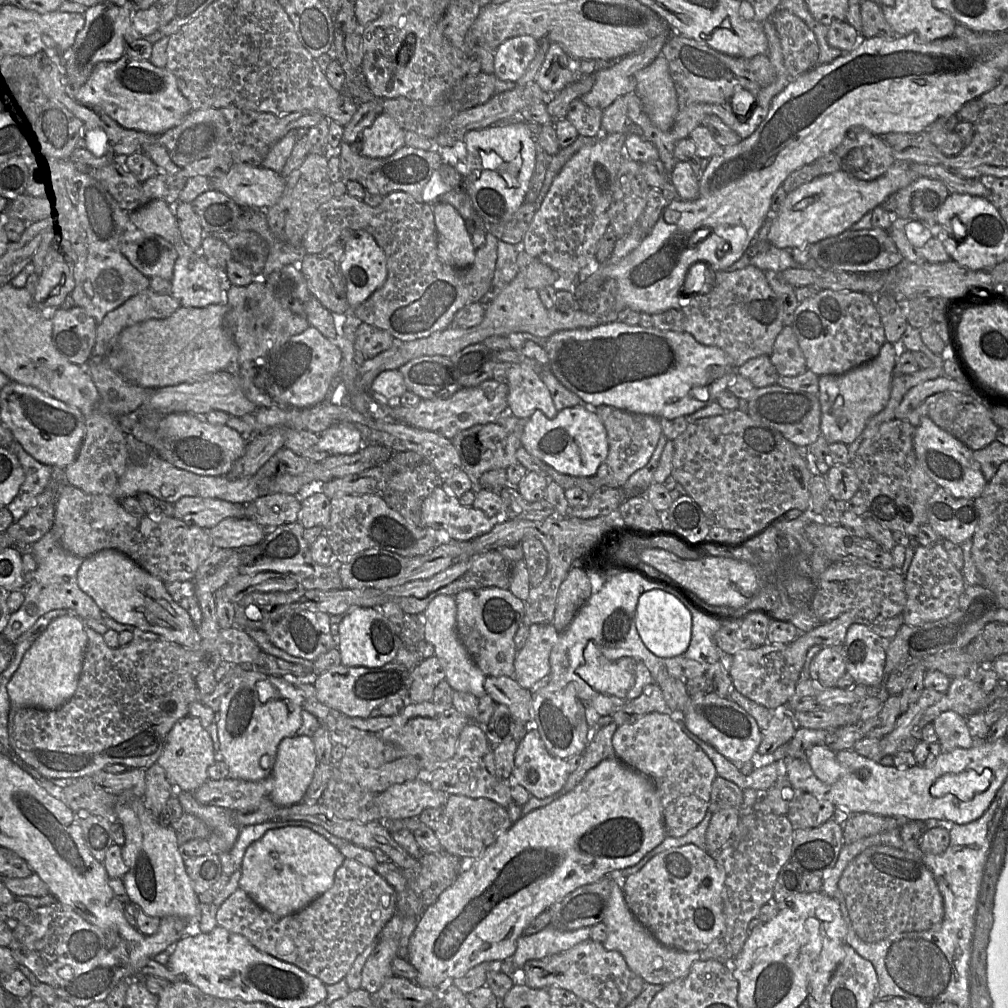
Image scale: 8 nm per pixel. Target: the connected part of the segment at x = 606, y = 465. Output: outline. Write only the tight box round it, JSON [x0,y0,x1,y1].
[595,405,662,487]

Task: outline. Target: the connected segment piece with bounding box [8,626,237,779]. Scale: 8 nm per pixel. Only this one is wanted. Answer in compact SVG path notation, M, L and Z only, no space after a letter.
M87 626L85 631L87 645L74 696L55 710L11 705L9 712L8 734L13 752L27 766L47 779L89 777L104 771L111 764L123 764L131 769L147 769L157 763L169 732L178 721L189 715L191 703L199 700L217 713L231 687L229 670L237 665L235 663L223 662L215 671L217 685L214 691L202 694L194 679L190 650L183 646L135 627L132 641L126 646L113 649L107 646L103 635Z

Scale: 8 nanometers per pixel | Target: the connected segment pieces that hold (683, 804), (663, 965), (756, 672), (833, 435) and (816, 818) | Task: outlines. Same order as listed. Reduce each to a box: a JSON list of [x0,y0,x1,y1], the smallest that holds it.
[[612,712,718,837],[603,881,700,985],[729,610,904,710],[819,341,899,444],[786,793,837,829]]

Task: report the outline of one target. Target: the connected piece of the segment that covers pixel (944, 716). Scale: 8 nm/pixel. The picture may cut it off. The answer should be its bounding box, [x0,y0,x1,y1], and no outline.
[932,710,975,751]

